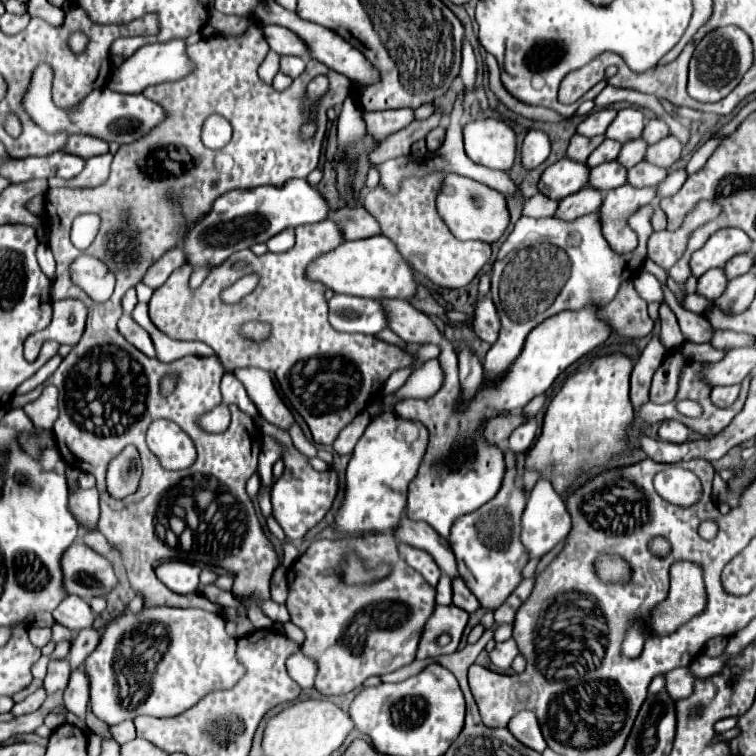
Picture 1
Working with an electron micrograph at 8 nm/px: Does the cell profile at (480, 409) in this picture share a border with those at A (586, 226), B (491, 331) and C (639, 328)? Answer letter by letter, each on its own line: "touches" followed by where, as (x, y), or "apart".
A: touches (534, 328)
B: apart
C: touches (602, 320)

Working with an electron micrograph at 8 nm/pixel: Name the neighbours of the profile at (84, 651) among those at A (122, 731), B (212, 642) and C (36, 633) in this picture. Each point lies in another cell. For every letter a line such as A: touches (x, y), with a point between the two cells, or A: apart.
A: apart
B: touches (93, 650)
C: apart

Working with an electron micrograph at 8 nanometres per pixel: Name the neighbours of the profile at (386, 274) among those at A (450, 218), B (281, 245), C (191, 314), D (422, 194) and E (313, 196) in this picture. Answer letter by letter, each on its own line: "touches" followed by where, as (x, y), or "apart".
A: apart
B: apart
C: touches (315, 260)
D: touches (398, 250)
E: apart

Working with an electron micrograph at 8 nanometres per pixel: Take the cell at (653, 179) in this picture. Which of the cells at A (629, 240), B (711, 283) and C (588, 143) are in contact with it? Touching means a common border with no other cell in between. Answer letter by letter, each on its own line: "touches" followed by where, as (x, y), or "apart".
A: touches (641, 187)
B: apart
C: apart

